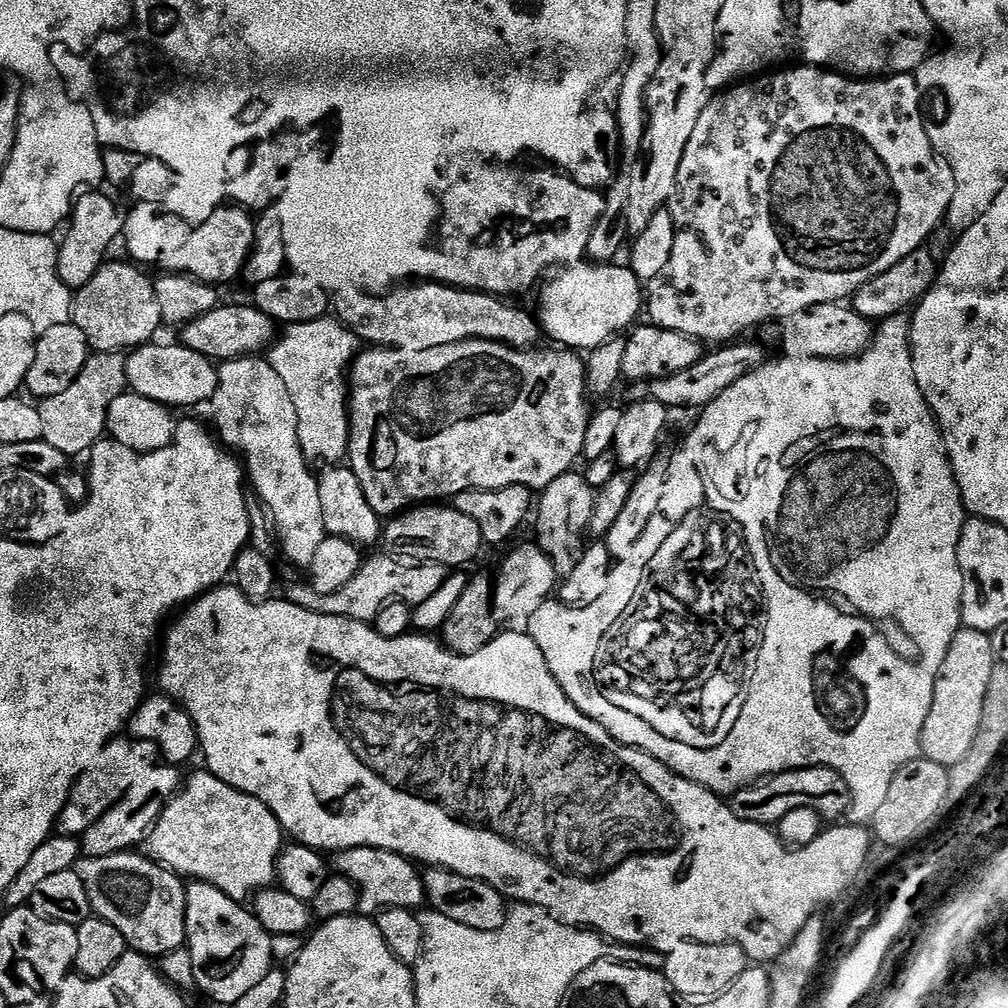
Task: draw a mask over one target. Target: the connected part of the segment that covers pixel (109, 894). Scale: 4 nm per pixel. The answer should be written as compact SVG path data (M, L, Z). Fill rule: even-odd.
M136 850L110 854L106 858L93 856L81 859L78 871L88 891L92 903L92 911L102 920L108 920L118 930L122 930L124 943L131 951L141 952L149 958L159 958L176 948L186 944L186 894L185 881L176 873L165 868L163 864L149 860L147 856Z

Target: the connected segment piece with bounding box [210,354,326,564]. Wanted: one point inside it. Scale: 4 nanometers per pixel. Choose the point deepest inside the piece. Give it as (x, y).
(254, 413)

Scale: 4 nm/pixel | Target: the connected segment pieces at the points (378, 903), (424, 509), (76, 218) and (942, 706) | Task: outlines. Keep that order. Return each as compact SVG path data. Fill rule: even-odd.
M346 848L343 852L337 852L334 856L334 868L337 873L346 878L350 878L352 882L357 884L360 888L360 906L358 909L359 915L367 916L369 918L375 917L377 912L383 912L385 908L410 908L413 910L420 910L425 907L426 904L426 889L424 887L424 877L421 869L417 867L413 861L409 860L407 856L399 856L396 852L390 850L382 850L381 848Z
M429 502L423 506L413 506L389 519L382 528L382 544L389 553L412 562L429 560L435 564L453 566L468 564L480 548L485 547L478 522L466 518L455 506L445 506L440 502Z
M86 188L76 194L68 222L70 228L59 243L57 270L62 282L74 292L90 282L105 263L110 246L123 235L125 227L125 215L120 214L115 204L98 191L96 188Z
M961 627L946 650L946 662L934 686L934 702L930 714L926 714L926 726L920 735L920 756L930 762L938 762L951 770L974 746L974 738L982 722L982 706L986 702L986 690L990 690L990 678L998 661L992 649L992 637L987 632Z

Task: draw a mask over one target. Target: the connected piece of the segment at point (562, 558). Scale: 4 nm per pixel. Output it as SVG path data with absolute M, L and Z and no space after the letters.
M576 470L562 474L562 478L554 478L554 482L550 482L550 486L546 486L539 493L538 507L534 512L534 520L536 516L534 540L552 559L557 573L562 574L564 569L572 568L572 564L576 564L576 556L580 556L582 552L582 542L592 527L595 505L596 492Z

